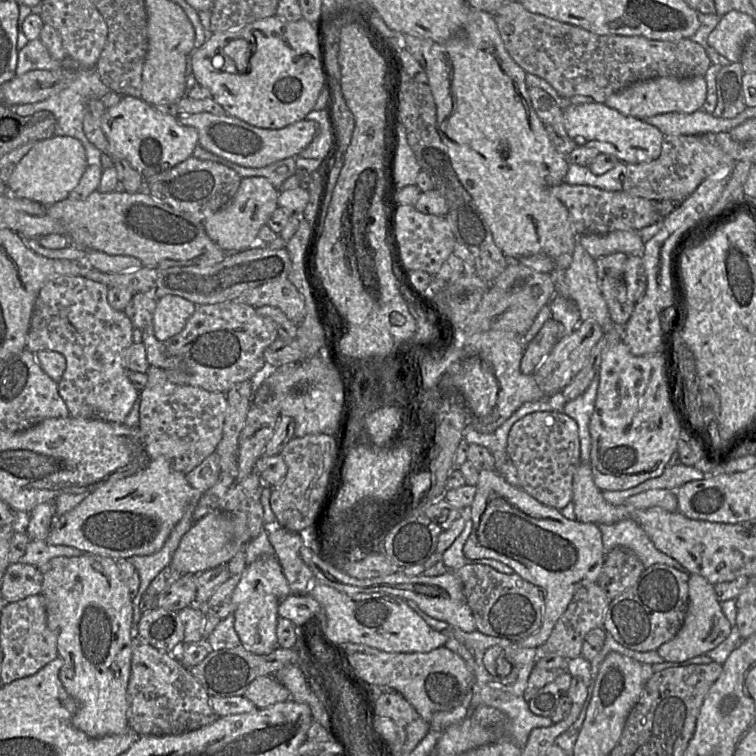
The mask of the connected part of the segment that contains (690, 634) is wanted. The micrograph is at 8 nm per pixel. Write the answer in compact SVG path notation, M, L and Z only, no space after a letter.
M692 574L689 575L688 589L688 605L680 630L674 638L656 650L665 661L682 662L706 655L723 642L732 631L732 625L723 613L714 585L701 575Z

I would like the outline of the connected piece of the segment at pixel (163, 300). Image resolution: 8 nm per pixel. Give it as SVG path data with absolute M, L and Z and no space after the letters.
M166 295L157 300L153 314L153 333L164 342L180 332L194 313L196 304L176 295Z

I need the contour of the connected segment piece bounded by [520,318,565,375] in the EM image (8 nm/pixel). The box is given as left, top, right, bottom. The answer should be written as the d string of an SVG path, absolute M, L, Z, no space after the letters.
M554 319L547 320L540 331L525 346L520 363L523 374L533 374L565 333L563 326Z

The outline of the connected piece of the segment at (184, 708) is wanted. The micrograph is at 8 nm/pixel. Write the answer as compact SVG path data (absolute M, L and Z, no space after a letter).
M133 638L127 717L129 727L140 736L181 734L215 722L220 716L209 705L209 697L204 686L171 653Z

